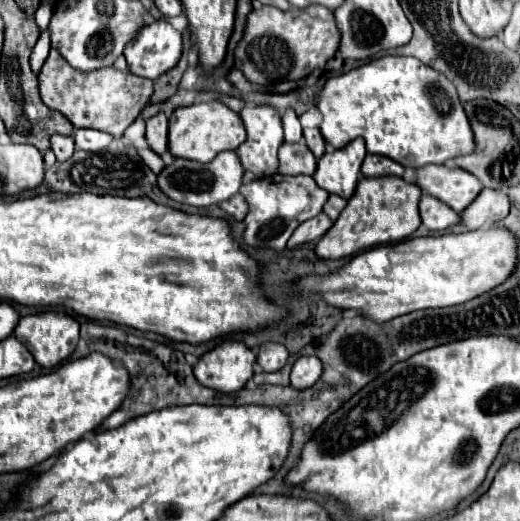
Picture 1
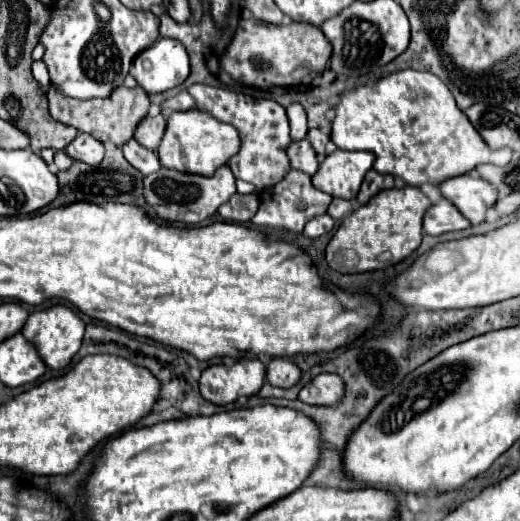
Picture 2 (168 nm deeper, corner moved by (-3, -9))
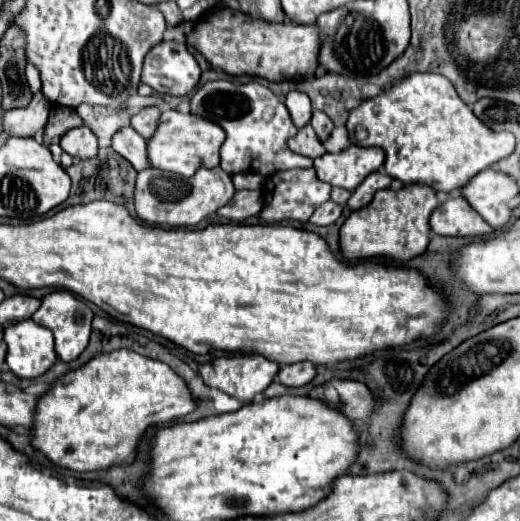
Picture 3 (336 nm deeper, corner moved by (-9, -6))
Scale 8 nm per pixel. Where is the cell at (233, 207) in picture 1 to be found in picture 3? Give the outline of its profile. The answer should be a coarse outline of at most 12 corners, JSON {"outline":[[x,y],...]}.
{"outline":[[237,191],[217,213],[245,221],[263,209],[261,191]]}

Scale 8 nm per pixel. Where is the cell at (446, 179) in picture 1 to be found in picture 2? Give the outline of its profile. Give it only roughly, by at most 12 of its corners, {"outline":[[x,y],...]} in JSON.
{"outline":[[455,176],[437,184],[471,224],[497,200],[483,178]]}

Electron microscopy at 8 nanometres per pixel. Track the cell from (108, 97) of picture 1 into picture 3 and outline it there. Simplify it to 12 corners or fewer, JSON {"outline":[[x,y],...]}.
{"outline":[[79,105],[77,113],[109,141],[129,125],[129,113],[115,107]]}

